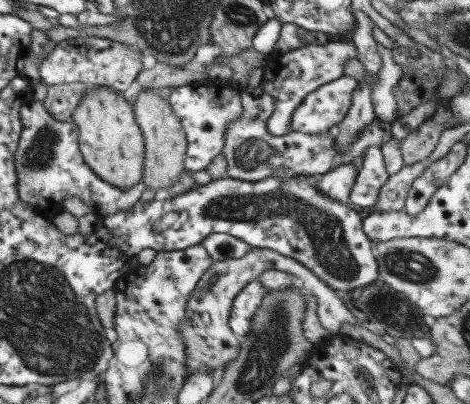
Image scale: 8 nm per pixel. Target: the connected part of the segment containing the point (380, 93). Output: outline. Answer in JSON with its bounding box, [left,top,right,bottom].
[371,45,405,125]

